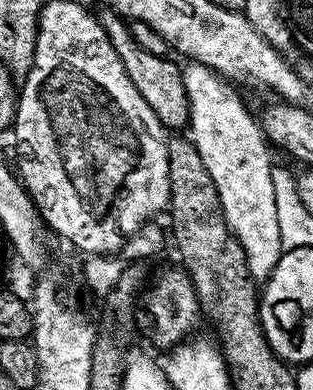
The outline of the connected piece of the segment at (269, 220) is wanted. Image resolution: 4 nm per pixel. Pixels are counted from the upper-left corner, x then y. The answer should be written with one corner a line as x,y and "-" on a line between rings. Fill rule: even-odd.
188,61
185,64
182,74
188,98
187,134
194,149
198,149
198,157
202,157
202,165
206,165
210,178
214,180
224,220
238,245
242,245
242,253
253,279
263,281
274,265
278,265
284,251
282,237
278,233
277,206
274,205
273,152
264,137
263,126
236,96
232,88
235,86
204,63

